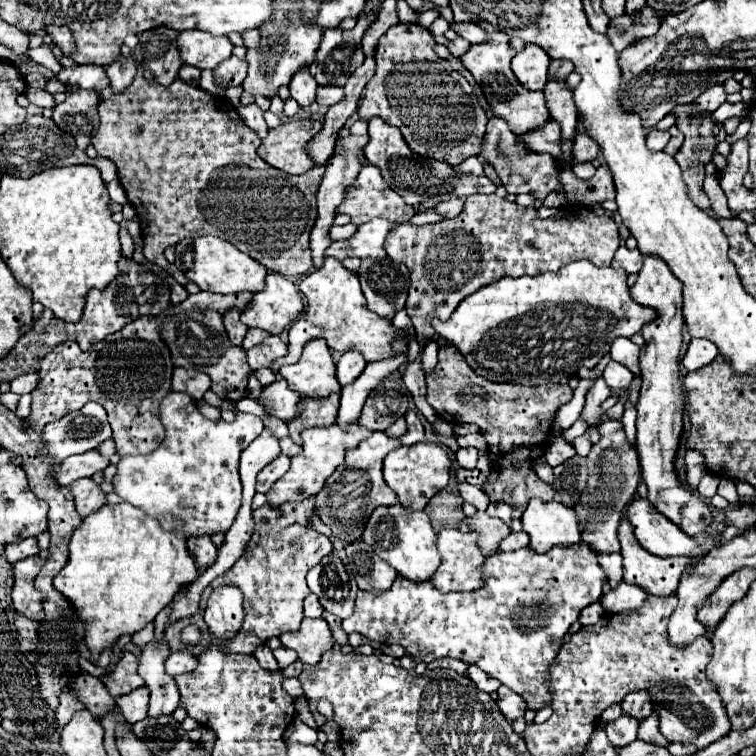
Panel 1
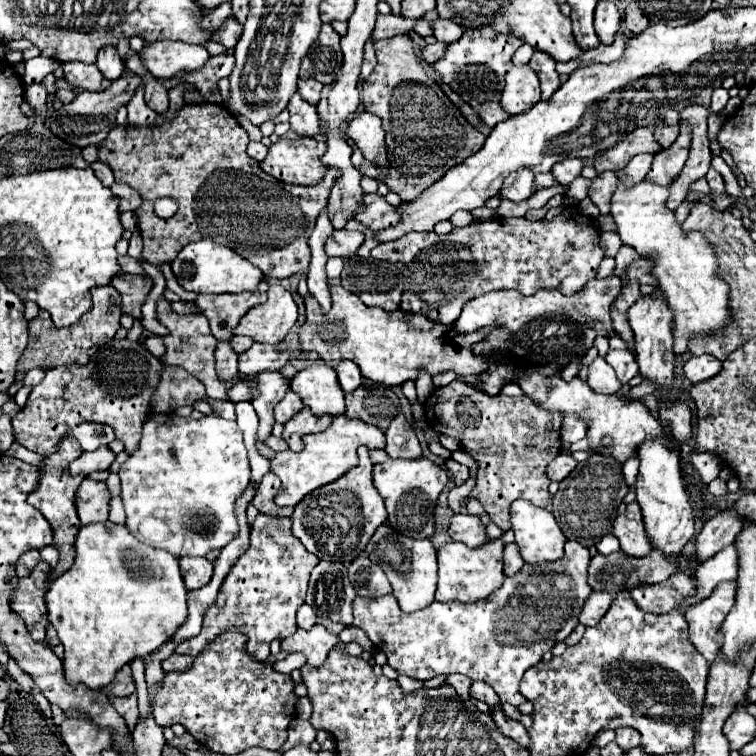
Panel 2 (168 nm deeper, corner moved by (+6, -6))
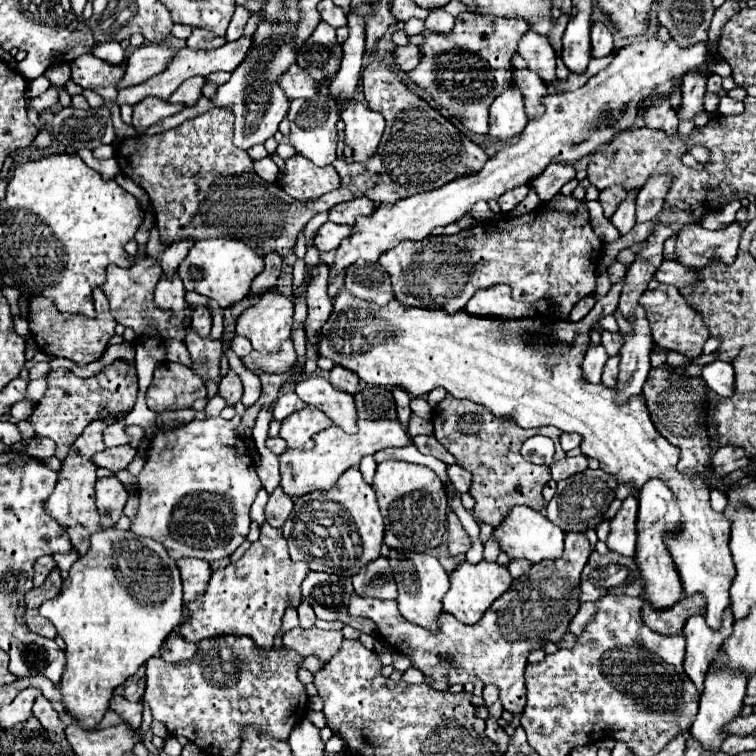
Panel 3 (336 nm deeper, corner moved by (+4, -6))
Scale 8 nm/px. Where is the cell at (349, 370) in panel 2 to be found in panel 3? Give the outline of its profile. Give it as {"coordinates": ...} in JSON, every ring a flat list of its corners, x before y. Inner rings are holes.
{"coordinates":[[333,367,331,373,329,373,329,383,339,389,339,391,345,391,345,393,355,393,359,389,359,377,349,371,349,369,343,369,343,367]]}

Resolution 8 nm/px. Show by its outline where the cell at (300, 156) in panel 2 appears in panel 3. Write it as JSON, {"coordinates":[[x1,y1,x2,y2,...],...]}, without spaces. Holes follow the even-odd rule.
{"coordinates":[[295,155,287,159,287,171,281,177,283,191,297,201,315,201,339,187,339,173,329,167,315,167,309,159]]}

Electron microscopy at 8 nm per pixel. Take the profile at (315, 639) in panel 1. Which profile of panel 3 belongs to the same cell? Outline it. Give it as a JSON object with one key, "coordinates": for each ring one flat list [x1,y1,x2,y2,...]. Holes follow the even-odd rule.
{"coordinates":[[295,627,283,635,283,645,295,649,299,655,317,655,323,661,331,661,331,657,339,651,343,643,341,631,323,631,317,627,303,629]]}

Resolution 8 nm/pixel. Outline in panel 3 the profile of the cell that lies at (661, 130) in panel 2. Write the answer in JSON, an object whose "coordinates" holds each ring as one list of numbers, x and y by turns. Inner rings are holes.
{"coordinates":[[655,101,651,107,643,111,643,119,645,119,645,127,649,129,661,129,667,135,677,133,679,117,669,101]]}

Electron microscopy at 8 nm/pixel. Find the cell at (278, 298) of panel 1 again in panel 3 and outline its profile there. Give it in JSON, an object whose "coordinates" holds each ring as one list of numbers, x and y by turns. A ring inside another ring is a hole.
{"coordinates":[[271,289,237,319,237,335,247,337,259,353,275,353,289,339,291,325,293,301]]}

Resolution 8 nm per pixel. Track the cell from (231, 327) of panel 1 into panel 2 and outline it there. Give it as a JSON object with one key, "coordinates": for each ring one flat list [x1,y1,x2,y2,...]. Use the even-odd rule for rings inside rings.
{"coordinates":[[217,343,215,359,217,359,217,375,221,375,221,379,231,379,237,375,237,353,229,343]]}

